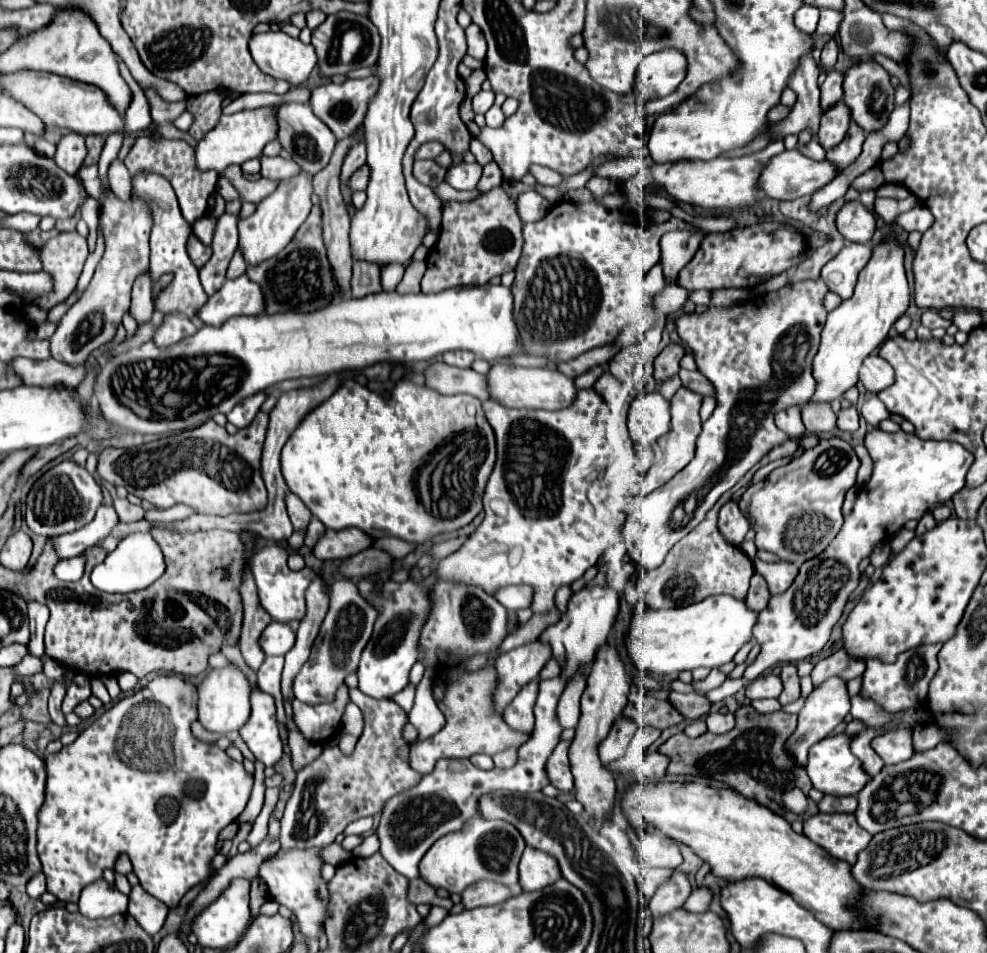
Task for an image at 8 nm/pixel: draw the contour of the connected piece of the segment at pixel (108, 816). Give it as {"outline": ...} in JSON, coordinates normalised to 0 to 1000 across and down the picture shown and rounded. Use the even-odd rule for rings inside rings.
{"outline":[[[184,709],[156,711],[144,724],[118,737],[93,762],[81,768],[71,783],[63,785],[59,791],[47,791],[49,821],[47,839],[39,854],[39,898],[45,919],[49,921],[49,936],[59,944],[79,946],[83,932],[101,923],[103,915],[113,911],[122,896],[132,898],[142,930],[172,953],[176,953],[190,934],[213,921],[221,875],[249,848],[255,831],[255,816],[249,812],[247,804],[231,795],[227,787],[195,772],[193,758],[199,756],[199,732],[199,722]],[[142,737],[160,737],[170,745],[170,758],[176,766],[172,779],[176,800],[164,810],[138,808],[118,793],[120,766],[134,741]]]}

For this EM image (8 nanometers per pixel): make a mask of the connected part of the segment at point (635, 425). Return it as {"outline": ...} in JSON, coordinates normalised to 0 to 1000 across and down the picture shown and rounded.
{"outline":[[[667,411],[648,413],[638,426],[636,451],[650,491],[659,491],[661,466],[679,451],[679,424]]]}

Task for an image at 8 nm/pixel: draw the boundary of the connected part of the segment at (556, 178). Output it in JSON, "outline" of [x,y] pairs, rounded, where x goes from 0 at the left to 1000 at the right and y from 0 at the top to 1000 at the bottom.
{"outline":[[[541,174],[541,178],[537,178],[537,183],[551,195],[567,195],[571,191],[571,185],[563,178],[557,176],[549,176],[549,174]]]}

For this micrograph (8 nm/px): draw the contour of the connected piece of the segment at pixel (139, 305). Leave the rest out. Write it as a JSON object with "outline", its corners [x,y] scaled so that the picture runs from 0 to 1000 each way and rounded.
{"outline":[[[146,285],[136,294],[132,329],[138,334],[138,338],[146,338],[148,334],[152,334],[152,325],[156,325],[156,319],[152,317],[152,300],[154,300],[152,285]]]}

